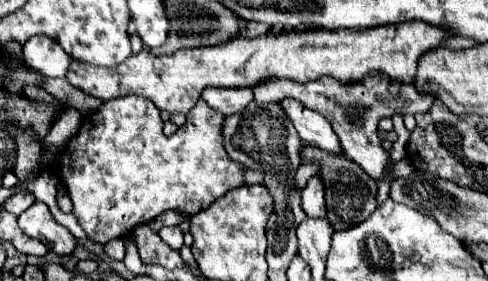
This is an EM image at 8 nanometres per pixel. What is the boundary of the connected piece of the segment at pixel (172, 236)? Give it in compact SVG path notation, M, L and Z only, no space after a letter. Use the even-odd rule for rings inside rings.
M161 227L159 237L173 249L181 249L183 247L183 233L179 227Z

